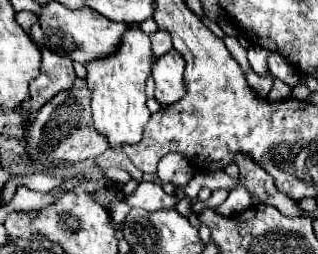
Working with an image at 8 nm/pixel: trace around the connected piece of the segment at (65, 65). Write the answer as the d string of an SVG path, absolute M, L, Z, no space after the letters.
M42 49L42 73L30 83L30 101L24 103L24 109L38 111L58 91L72 87L74 79L76 73L70 57L60 57L48 49Z

